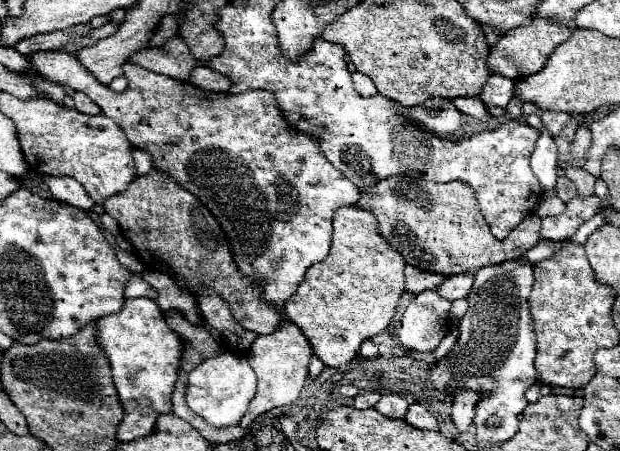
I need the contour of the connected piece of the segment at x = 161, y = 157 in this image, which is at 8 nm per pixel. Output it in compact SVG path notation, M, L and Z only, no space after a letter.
M36 52L30 54L28 60L30 68L36 70L44 80L70 86L72 90L84 92L90 100L94 100L100 110L126 132L134 148L150 152L156 170L172 176L212 212L228 238L238 270L262 284L264 302L268 302L280 314L284 312L286 302L296 294L306 270L328 256L334 212L342 206L352 206L360 198L360 192L354 188L354 184L342 172L334 170L334 166L326 160L318 140L314 136L296 132L284 122L276 102L272 100L274 96L266 90L250 90L242 94L204 92L196 86L190 86L188 82L148 72L127 61L123 65L123 72L128 87L118 94L100 84L70 52Z

